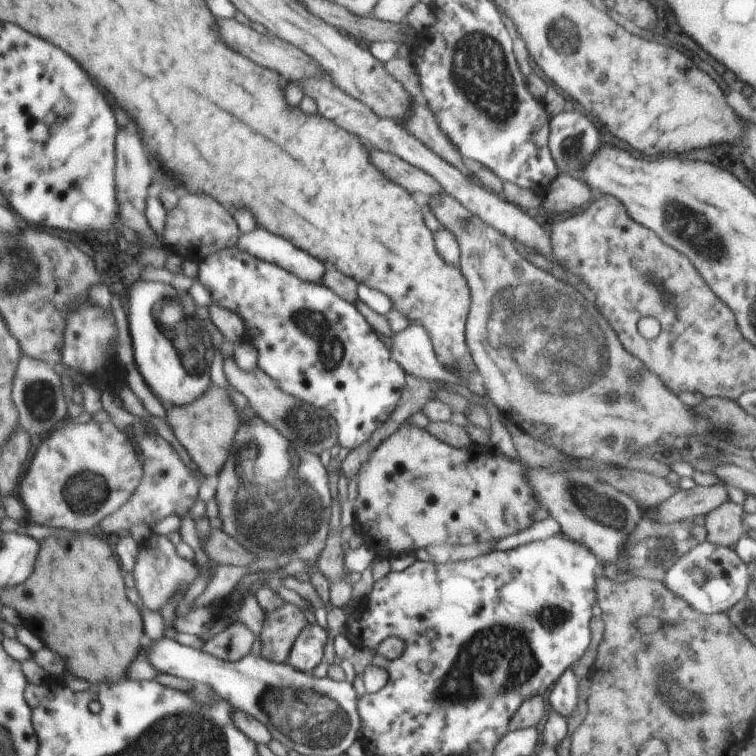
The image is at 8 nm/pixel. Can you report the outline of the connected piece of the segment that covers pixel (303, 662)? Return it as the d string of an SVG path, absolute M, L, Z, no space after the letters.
M317 624L305 627L297 640L292 644L292 652L286 663L292 665L299 672L310 673L312 668L321 662L323 658L323 646L327 642L327 630Z

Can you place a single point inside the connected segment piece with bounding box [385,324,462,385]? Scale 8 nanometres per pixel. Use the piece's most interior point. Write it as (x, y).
(412, 349)

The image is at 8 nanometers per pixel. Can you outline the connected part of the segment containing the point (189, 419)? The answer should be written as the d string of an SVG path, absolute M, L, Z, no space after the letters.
M213 385L205 396L201 396L195 403L186 406L172 406L167 409L167 421L179 443L185 448L190 458L202 471L204 476L215 476L221 472L221 466L227 458L227 452L233 442L239 426L237 412L227 396L227 392L219 386Z

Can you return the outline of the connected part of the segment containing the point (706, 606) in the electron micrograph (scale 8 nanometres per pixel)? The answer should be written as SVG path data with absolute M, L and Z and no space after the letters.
M705 540L668 566L662 582L673 596L682 599L689 607L694 607L695 611L702 612L703 615L712 615L725 613L745 597L750 579L746 564L739 560L734 550Z

